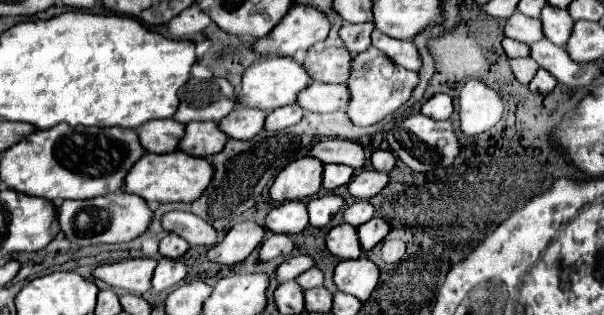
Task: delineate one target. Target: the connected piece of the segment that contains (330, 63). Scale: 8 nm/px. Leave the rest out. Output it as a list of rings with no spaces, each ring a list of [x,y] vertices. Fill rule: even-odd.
[[[335,47],[335,49],[323,49],[321,53],[311,51],[303,65],[315,81],[345,83],[345,77],[349,77],[351,63],[353,55],[349,55],[345,47]]]

